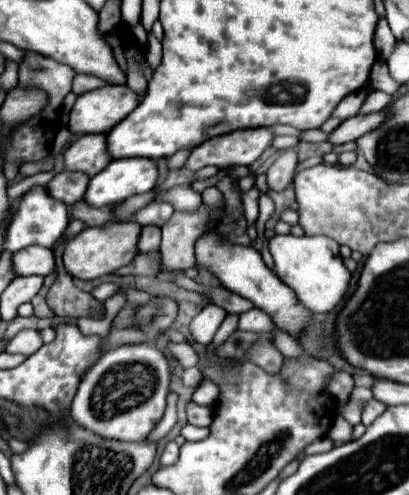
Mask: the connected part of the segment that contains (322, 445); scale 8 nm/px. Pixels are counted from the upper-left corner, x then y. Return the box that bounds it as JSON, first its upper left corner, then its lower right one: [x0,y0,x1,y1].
[304,436,334,456]

